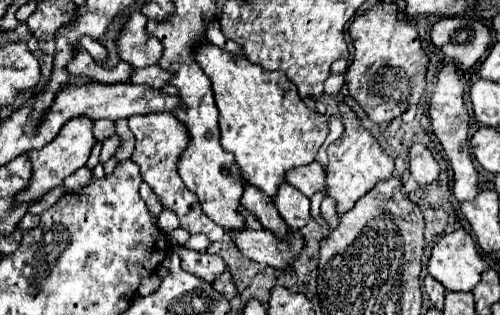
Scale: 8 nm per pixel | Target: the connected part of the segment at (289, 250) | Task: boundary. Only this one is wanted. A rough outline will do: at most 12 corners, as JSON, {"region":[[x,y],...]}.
{"region":[[240,207],[244,227],[230,237],[260,265],[284,269],[302,251],[302,237],[272,237]]}

